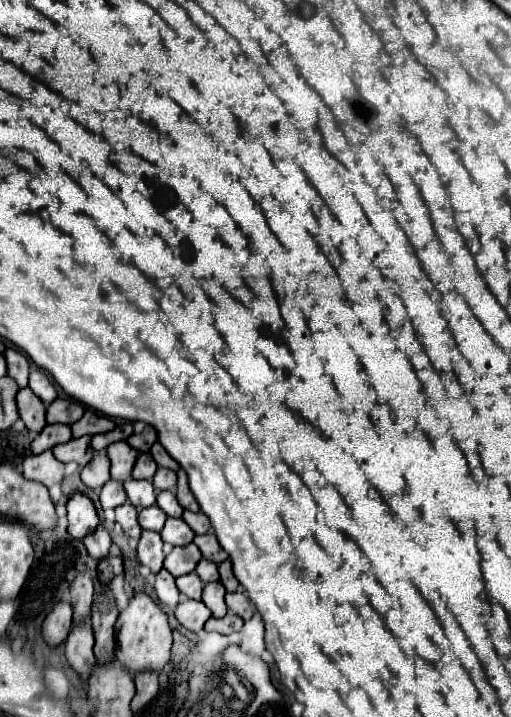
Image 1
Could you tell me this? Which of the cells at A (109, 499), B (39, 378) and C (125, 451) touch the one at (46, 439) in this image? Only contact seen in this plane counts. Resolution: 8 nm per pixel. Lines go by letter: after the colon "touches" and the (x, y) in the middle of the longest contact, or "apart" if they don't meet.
A: apart
B: apart
C: apart

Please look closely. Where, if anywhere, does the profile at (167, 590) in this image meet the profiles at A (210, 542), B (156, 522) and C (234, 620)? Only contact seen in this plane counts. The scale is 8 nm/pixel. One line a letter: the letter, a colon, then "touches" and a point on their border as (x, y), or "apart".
A: apart
B: apart
C: apart

